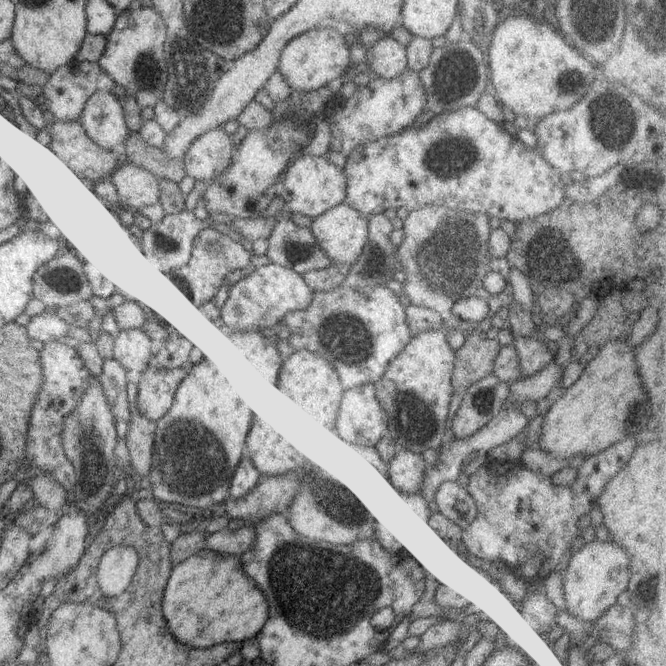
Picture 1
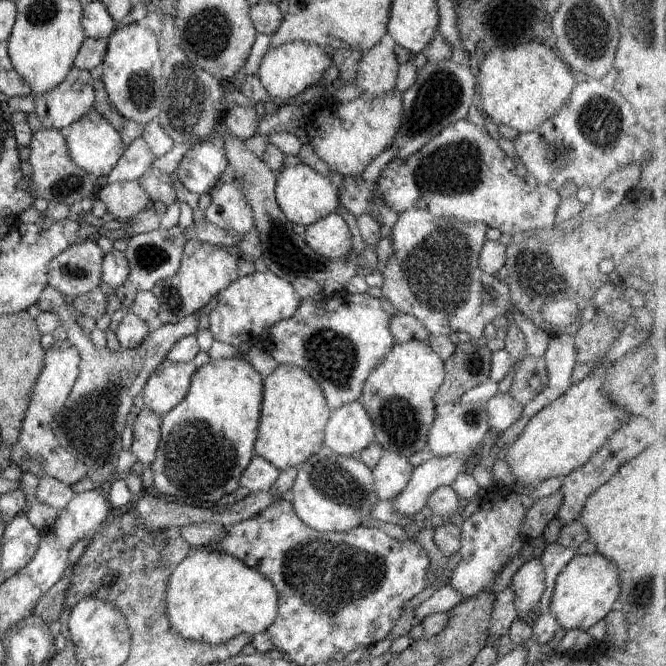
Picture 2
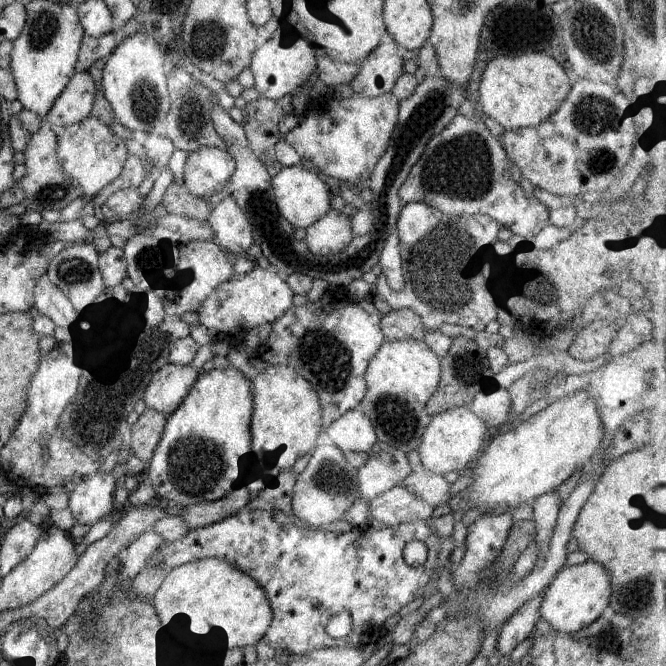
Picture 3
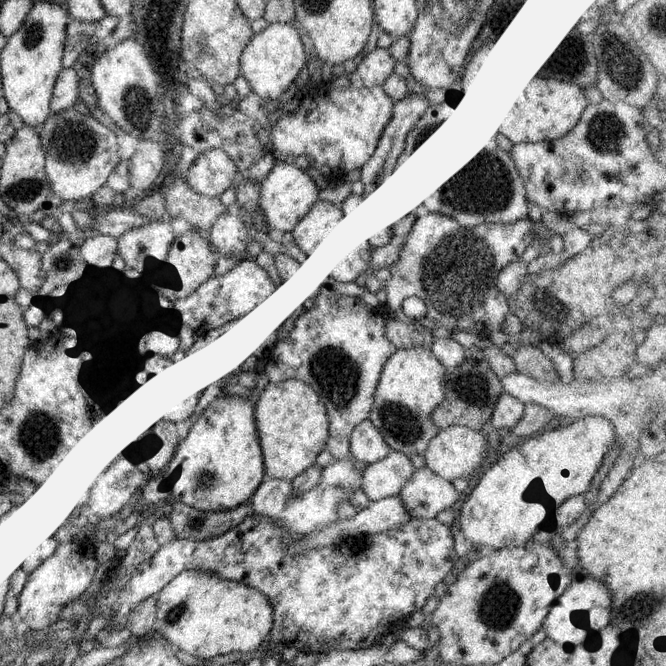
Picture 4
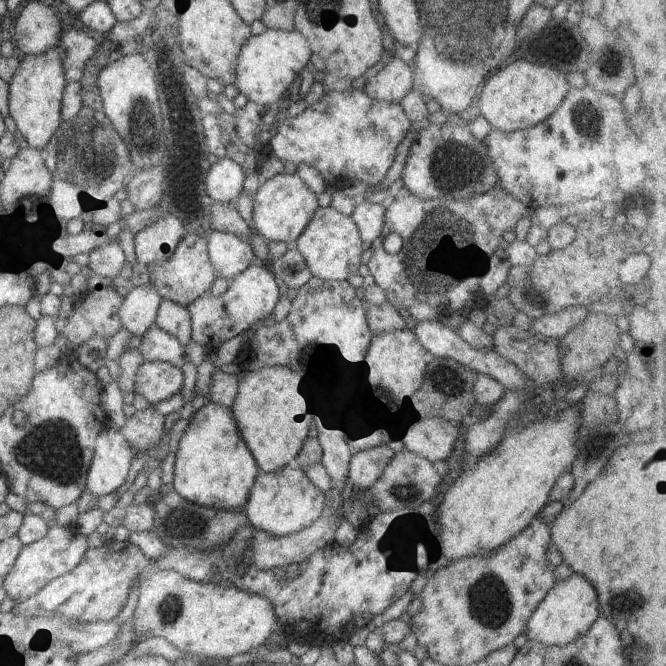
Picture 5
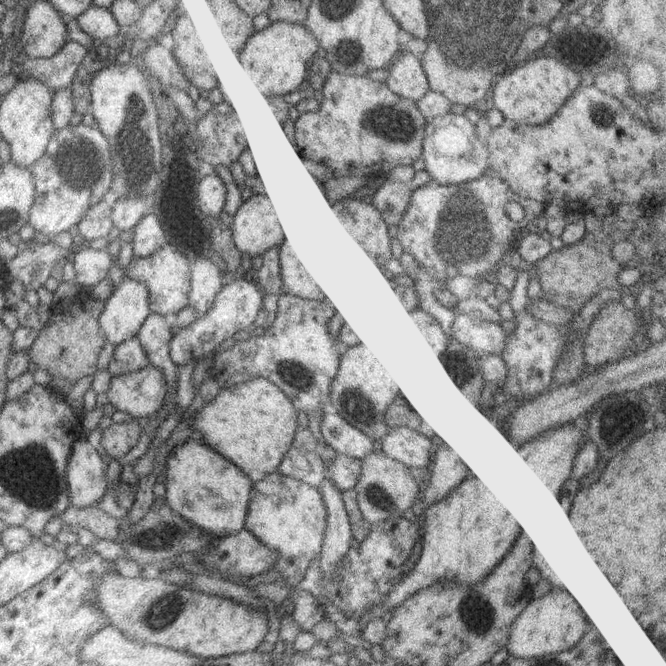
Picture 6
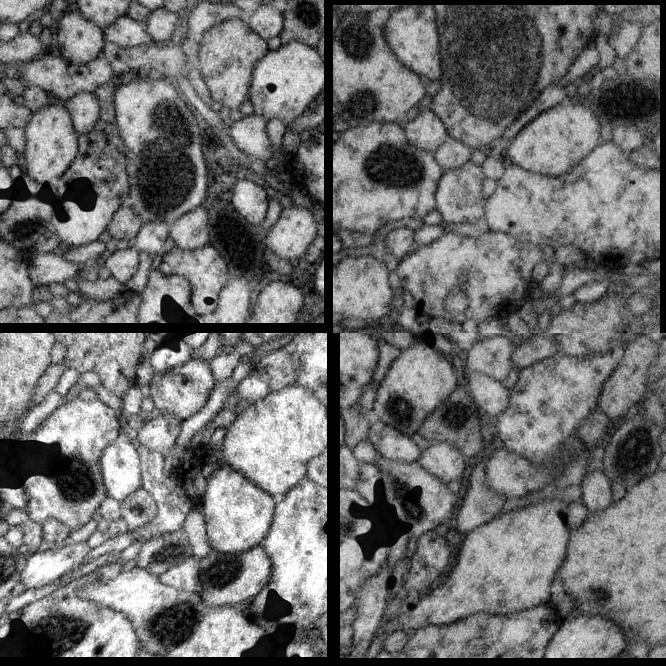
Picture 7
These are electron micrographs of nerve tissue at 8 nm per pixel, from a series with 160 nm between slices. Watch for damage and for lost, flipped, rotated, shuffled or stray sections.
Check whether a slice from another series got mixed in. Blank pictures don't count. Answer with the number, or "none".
none

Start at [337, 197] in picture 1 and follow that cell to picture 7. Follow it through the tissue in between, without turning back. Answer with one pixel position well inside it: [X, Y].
[290, 238]

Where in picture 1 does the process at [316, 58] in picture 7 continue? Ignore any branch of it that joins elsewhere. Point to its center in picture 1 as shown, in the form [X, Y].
[309, 62]

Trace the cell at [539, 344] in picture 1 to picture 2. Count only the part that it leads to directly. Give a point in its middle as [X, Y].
[531, 378]

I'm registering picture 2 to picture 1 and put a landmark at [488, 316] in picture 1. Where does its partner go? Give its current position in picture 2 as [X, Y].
[479, 325]

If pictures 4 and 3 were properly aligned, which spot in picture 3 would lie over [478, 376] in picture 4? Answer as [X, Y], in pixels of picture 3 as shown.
[464, 362]

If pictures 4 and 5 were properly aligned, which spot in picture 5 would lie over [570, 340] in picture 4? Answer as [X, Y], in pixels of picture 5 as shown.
[554, 325]

